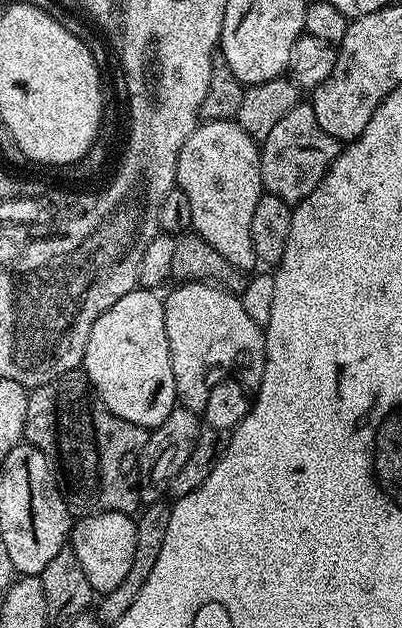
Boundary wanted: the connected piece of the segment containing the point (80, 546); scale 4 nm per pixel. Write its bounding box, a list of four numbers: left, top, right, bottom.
[71,513,137,595]

